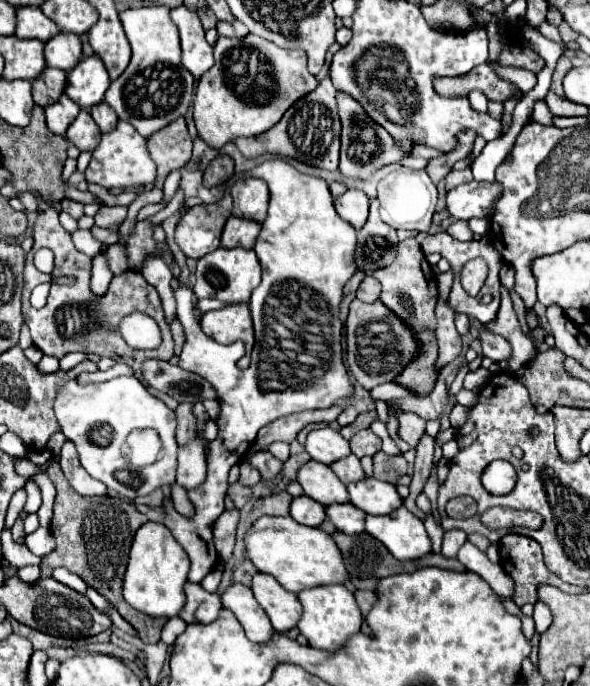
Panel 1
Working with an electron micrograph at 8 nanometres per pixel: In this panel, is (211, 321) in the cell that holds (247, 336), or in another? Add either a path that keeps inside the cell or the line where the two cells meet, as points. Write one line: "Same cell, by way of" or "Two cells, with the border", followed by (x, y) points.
Same cell, by way of (229, 328)

